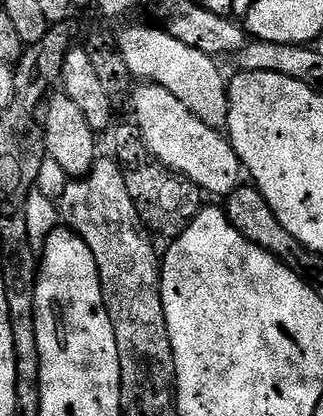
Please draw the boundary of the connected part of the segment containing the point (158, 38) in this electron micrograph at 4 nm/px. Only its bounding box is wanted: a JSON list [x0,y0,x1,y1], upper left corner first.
[118,26,228,131]

